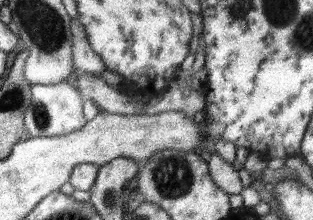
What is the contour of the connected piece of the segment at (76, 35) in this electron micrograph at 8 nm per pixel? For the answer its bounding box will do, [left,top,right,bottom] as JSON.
[70,19,107,76]

